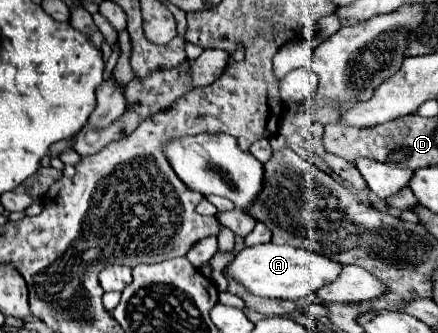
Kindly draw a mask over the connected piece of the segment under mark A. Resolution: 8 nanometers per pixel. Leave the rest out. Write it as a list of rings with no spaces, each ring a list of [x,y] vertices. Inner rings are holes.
[[[264,243],[256,247],[246,247],[244,251],[240,251],[226,269],[236,281],[248,287],[248,291],[252,291],[254,295],[296,301],[308,295],[316,295],[318,289],[332,283],[340,275],[342,263],[330,261],[328,257],[322,257],[314,251],[304,251],[290,245]]]

